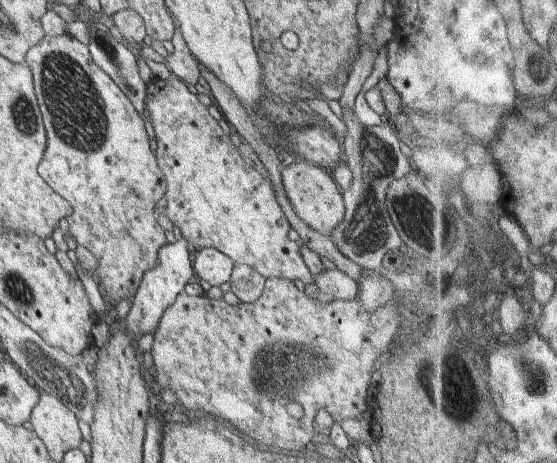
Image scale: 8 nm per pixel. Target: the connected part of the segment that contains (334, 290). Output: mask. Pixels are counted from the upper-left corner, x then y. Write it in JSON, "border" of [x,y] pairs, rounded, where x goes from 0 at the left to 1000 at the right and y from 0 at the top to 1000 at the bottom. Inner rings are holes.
{"border":[[[607,581],[578,583],[566,592],[562,607],[583,637],[598,637],[605,648],[643,646],[645,613]]]}

